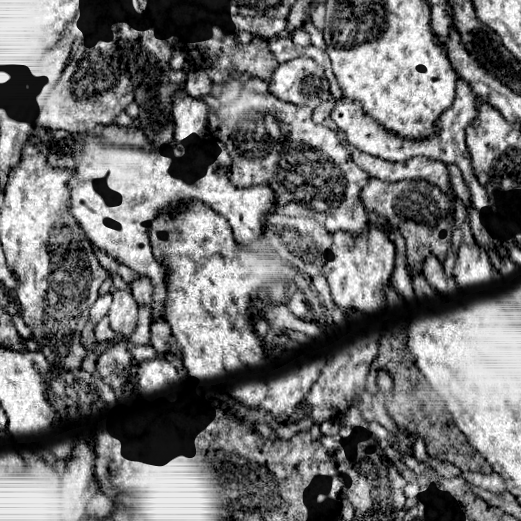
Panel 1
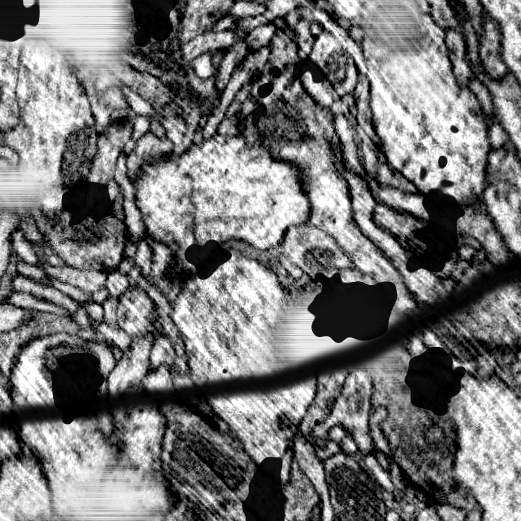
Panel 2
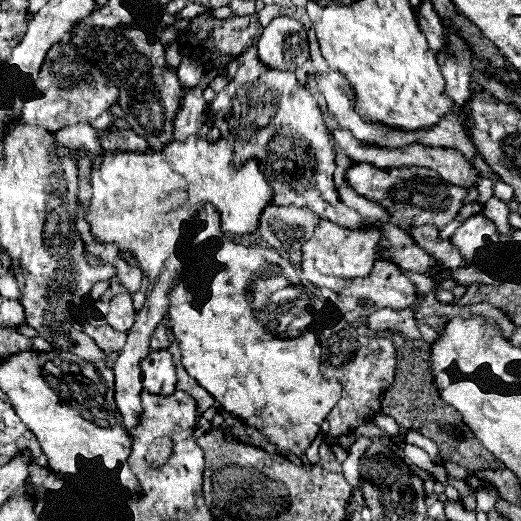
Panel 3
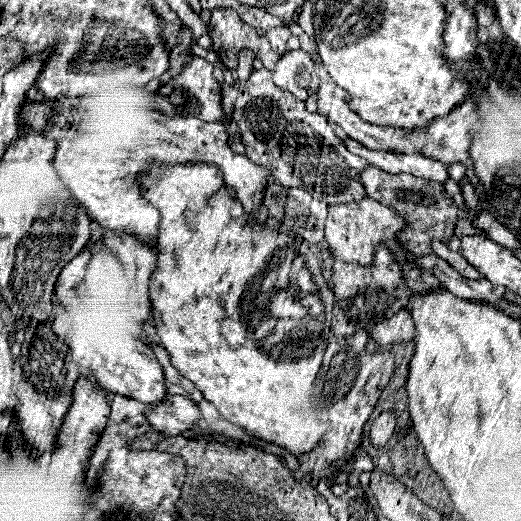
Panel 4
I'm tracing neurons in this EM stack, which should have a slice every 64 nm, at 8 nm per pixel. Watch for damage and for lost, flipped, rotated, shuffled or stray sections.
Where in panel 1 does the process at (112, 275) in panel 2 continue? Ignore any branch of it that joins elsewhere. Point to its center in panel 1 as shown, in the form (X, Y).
(103, 333)

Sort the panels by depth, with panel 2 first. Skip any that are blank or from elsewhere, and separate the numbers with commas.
2, 3, 1, 4

